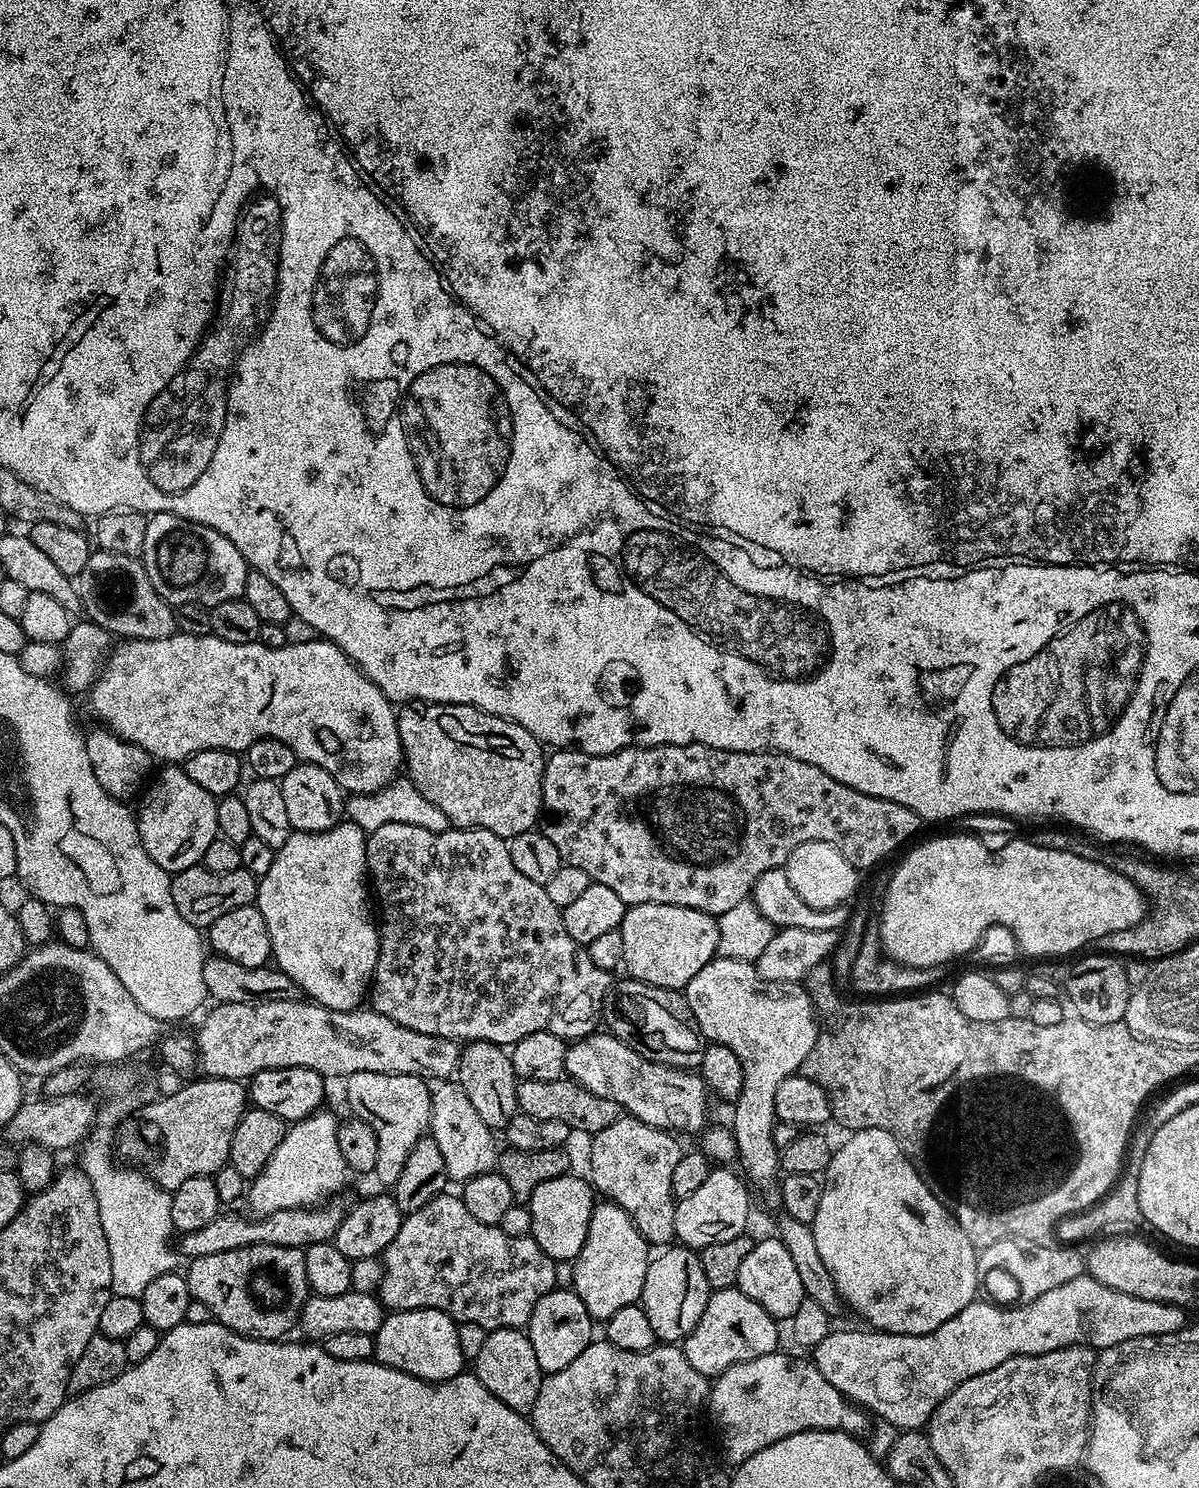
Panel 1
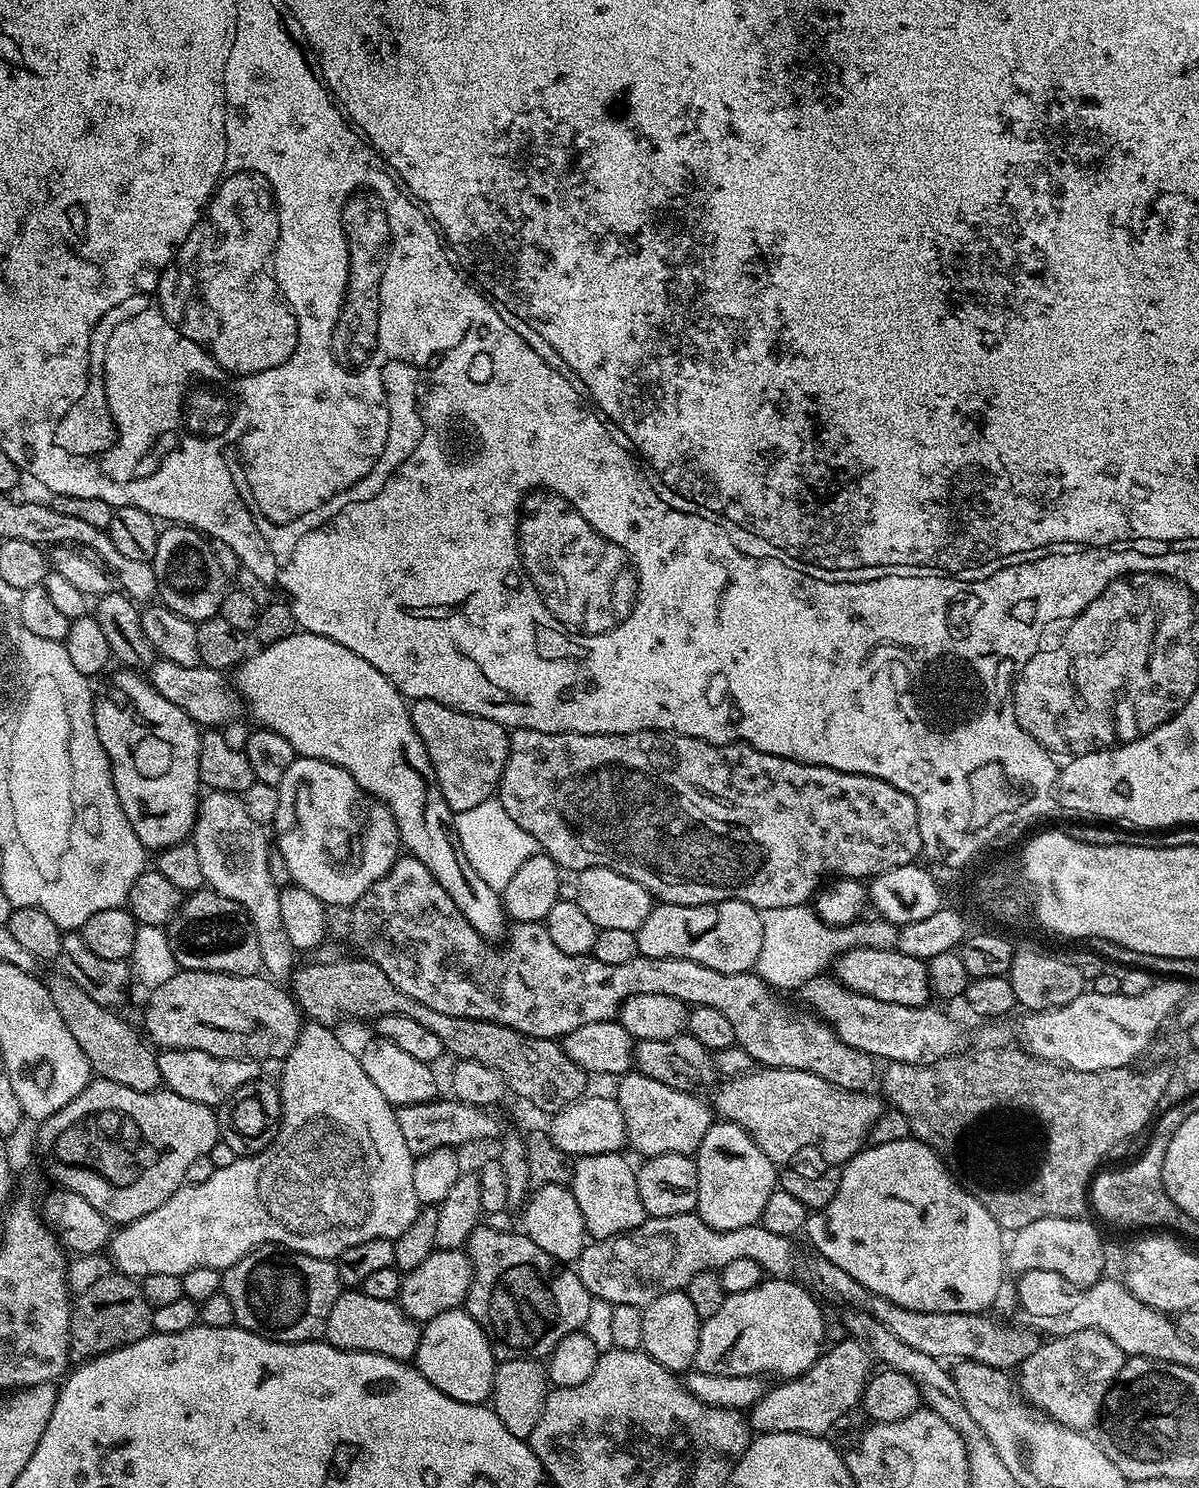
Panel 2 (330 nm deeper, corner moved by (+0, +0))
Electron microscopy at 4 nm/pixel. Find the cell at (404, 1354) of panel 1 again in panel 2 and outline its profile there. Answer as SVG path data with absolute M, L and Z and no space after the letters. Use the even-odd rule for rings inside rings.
M452 1308L449 1312L438 1314L421 1327L418 1350L414 1357L414 1366L427 1378L442 1394L454 1398L458 1402L467 1404L484 1404L492 1395L492 1379L496 1373L498 1361L492 1354L492 1344L488 1336L474 1318L470 1318L467 1310Z

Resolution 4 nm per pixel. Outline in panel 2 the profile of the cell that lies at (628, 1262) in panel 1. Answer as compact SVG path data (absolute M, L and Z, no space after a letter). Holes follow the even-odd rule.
M603 1152L579 1157L572 1165L572 1183L570 1185L574 1198L578 1202L578 1210L582 1210L584 1227L589 1237L597 1240L608 1240L622 1232L637 1228L646 1218L642 1198L638 1198L638 1182L636 1168L628 1165L628 1160L620 1152Z

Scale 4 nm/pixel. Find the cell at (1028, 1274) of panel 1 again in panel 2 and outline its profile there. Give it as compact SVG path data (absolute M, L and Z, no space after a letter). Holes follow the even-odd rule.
M1038 1218L1038 1222L1030 1222L1030 1226L1022 1226L1015 1229L1013 1238L1006 1248L1006 1264L1009 1269L1014 1270L1013 1273L1019 1274L1022 1272L1029 1272L1030 1270L1050 1270L1054 1274L1058 1274L1062 1278L1066 1278L1066 1282L1078 1288L1089 1288L1091 1284L1096 1284L1105 1275L1104 1272L1104 1244L1100 1241L1100 1232L1092 1224L1087 1224L1087 1219L1081 1218L1078 1220L1067 1220L1066 1218Z

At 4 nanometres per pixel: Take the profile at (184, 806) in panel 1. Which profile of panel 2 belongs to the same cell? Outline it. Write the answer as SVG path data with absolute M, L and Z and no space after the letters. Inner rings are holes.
M120 670L94 696L92 713L98 742L112 761L112 781L145 849L159 850L185 843L196 825L202 785L198 770L201 729L181 708L162 698L136 670Z

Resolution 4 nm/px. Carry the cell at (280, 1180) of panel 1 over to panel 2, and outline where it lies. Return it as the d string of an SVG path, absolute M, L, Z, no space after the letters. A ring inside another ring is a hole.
M316 1021L303 1023L290 1054L284 1057L280 1066L282 1076L278 1079L282 1115L274 1142L252 1156L239 1157L234 1166L217 1168L214 1174L210 1174L210 1178L206 1178L206 1182L185 1183L169 1200L162 1202L158 1210L150 1210L150 1214L123 1225L110 1241L110 1260L117 1273L133 1278L143 1278L150 1274L174 1274L181 1277L198 1266L223 1270L261 1244L275 1244L289 1252L301 1252L314 1258L335 1261L336 1257L342 1254L342 1250L350 1250L350 1246L358 1246L358 1242L370 1242L370 1238L394 1242L404 1233L406 1226L414 1222L422 1205L418 1194L414 1194L414 1158L410 1150L406 1150L406 1141L398 1130L396 1108L378 1090L378 1086L370 1081L369 1075L362 1069L359 1057L354 1052L351 1053L332 1031L334 1030L331 1027Z

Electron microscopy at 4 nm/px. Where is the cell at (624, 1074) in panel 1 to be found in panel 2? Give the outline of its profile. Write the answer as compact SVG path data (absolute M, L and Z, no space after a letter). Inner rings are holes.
M760 1066L744 1076L733 1075L728 1078L717 1090L716 1097L711 1097L710 1104L721 1121L745 1128L756 1140L762 1154L766 1154L766 1158L770 1158L777 1166L787 1165L791 1156L798 1155L803 1148L814 1150L818 1144L824 1144L823 1152L818 1154L819 1159L829 1165L840 1166L844 1164L840 1156L849 1161L860 1151L882 1113L881 1097L872 1095L868 1092L847 1092L806 1070Z

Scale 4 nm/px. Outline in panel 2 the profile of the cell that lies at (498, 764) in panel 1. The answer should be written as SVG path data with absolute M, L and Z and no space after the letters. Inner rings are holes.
M413 700L410 711L412 725L426 746L426 754L442 790L442 798L446 798L453 813L471 810L493 799L508 761L509 729L493 720L471 716L433 700Z

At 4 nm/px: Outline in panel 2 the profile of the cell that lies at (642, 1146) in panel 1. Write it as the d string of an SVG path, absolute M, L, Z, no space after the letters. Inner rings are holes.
M629 1070L615 1081L616 1093L614 1099L622 1110L622 1118L626 1126L626 1144L630 1149L640 1155L640 1158L649 1156L661 1156L662 1154L682 1154L683 1156L695 1157L696 1151L702 1146L702 1138L706 1138L706 1130L714 1122L714 1112L709 1101L699 1100L695 1091L684 1091L666 1086L663 1082L655 1081L646 1074Z

